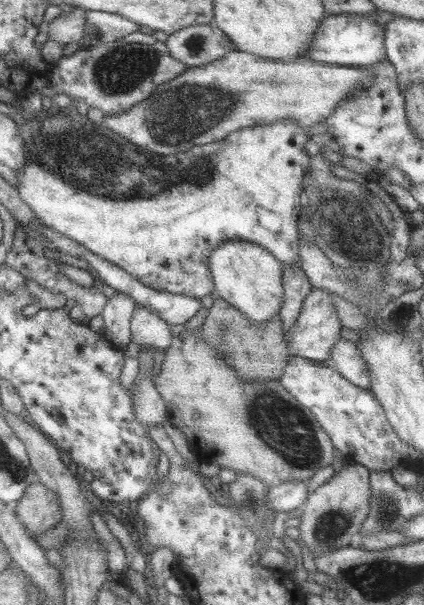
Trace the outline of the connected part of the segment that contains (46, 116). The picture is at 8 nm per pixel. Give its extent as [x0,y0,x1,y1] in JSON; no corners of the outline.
[17,105,309,299]

